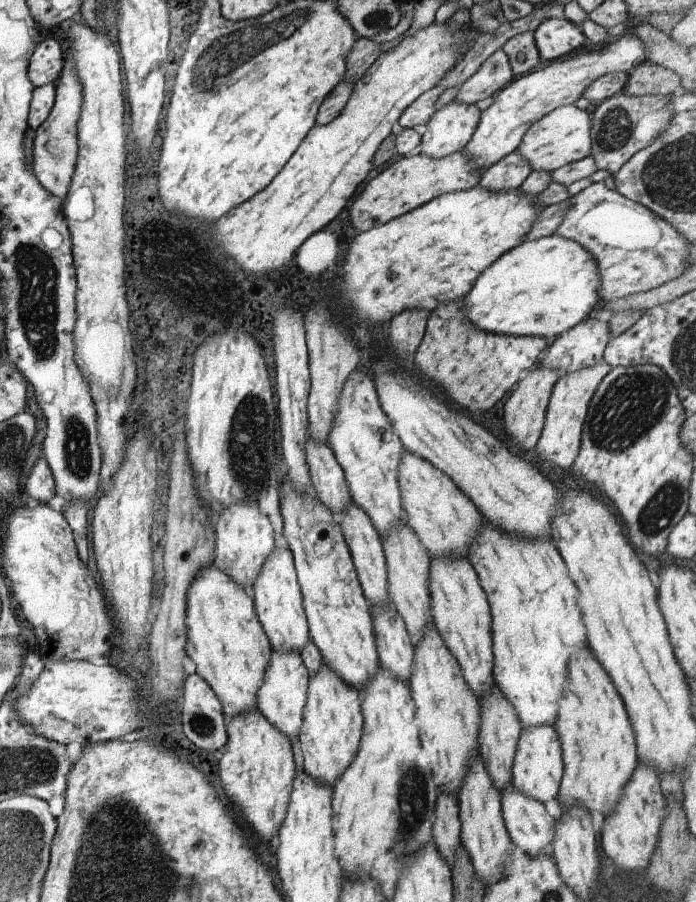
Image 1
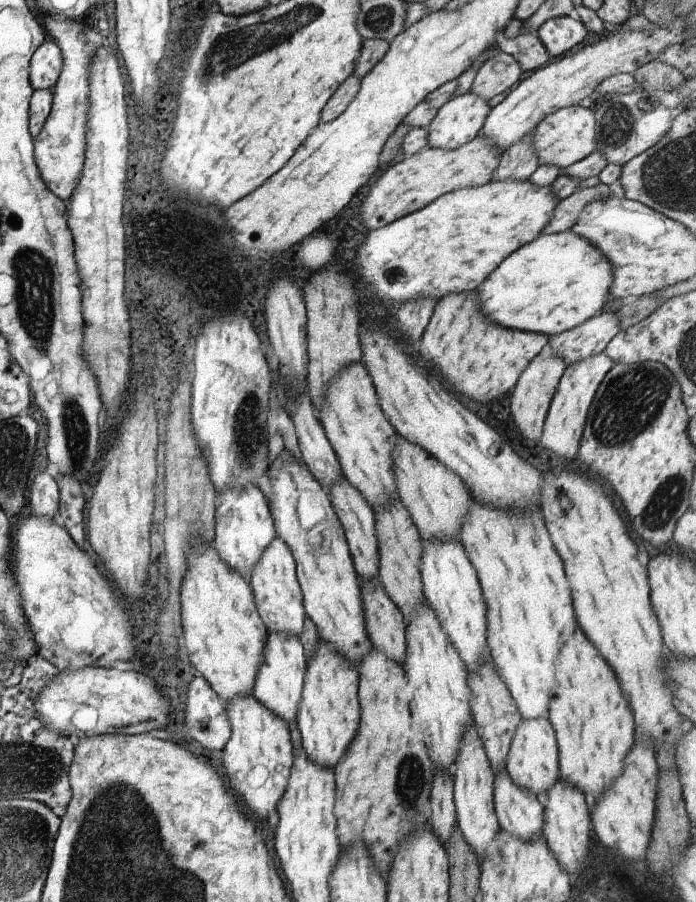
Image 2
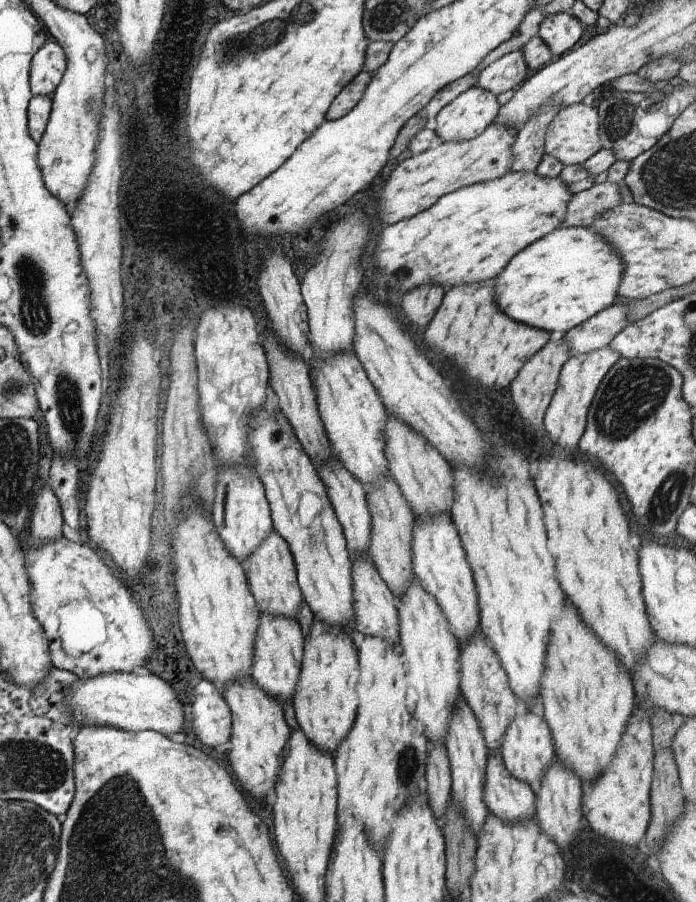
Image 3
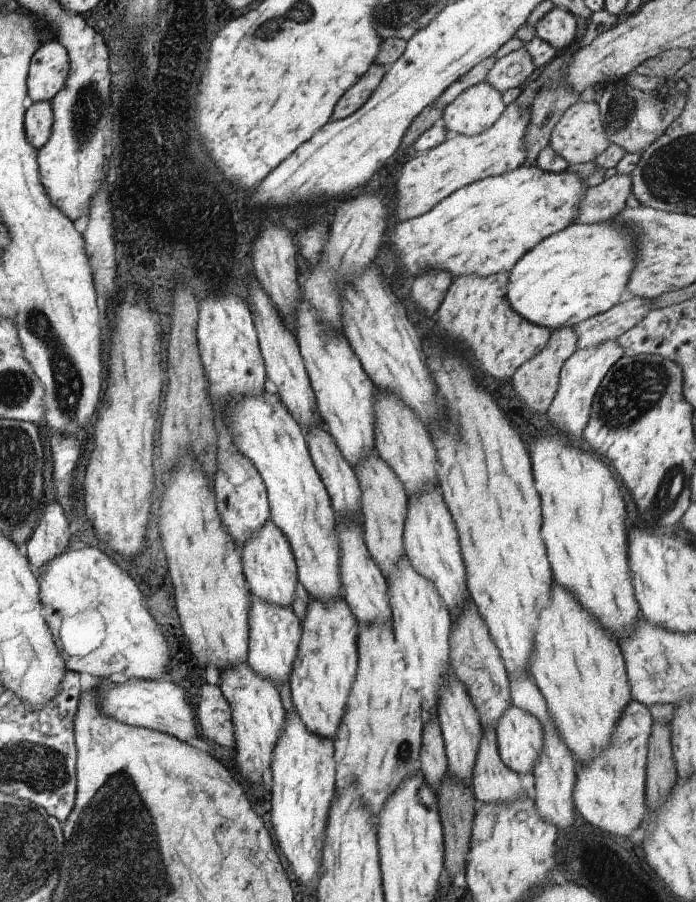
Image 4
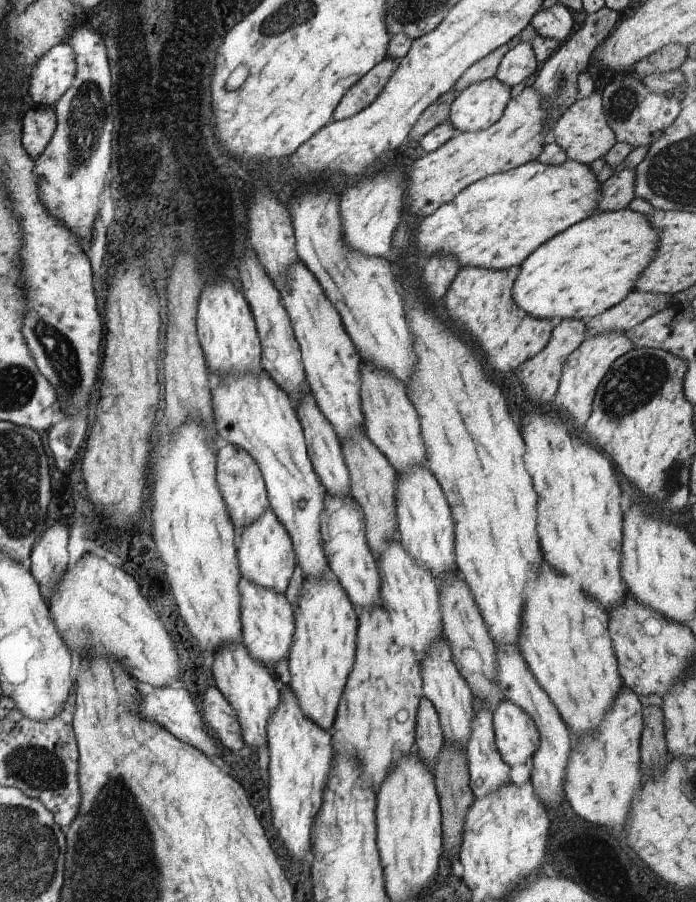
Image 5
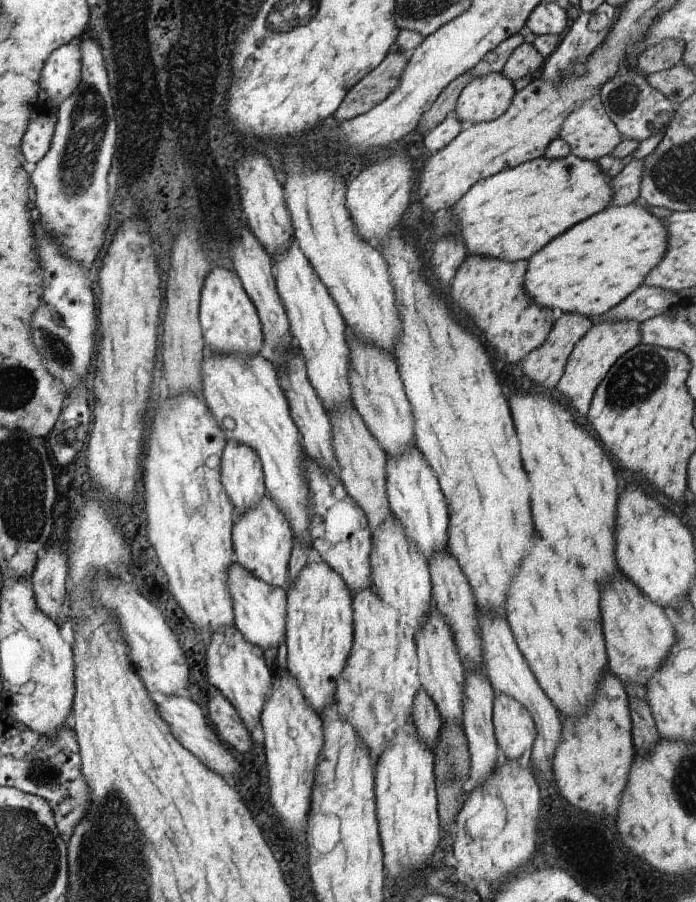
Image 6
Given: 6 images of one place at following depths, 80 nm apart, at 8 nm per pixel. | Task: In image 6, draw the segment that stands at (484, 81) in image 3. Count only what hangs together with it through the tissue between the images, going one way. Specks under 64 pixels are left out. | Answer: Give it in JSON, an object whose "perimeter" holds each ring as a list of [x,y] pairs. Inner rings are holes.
{"perimeter":[[[524,42],[510,55],[501,72],[514,82],[528,74],[538,75],[544,61],[533,43]]]}

